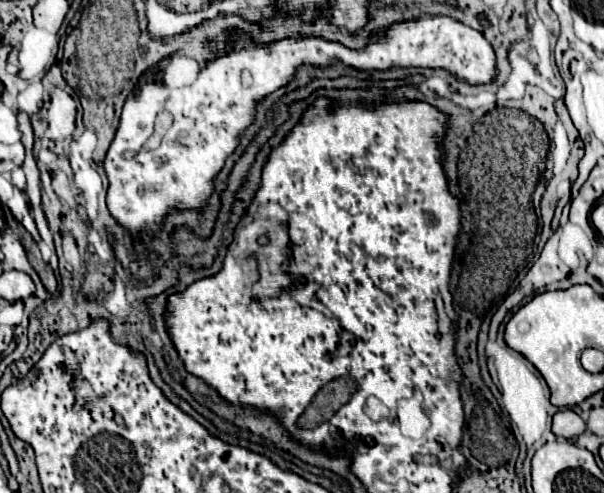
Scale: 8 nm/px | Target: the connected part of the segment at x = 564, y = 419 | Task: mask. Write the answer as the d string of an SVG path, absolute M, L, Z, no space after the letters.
M559 410L553 416L553 434L565 440L575 440L585 432L585 422L573 410Z

